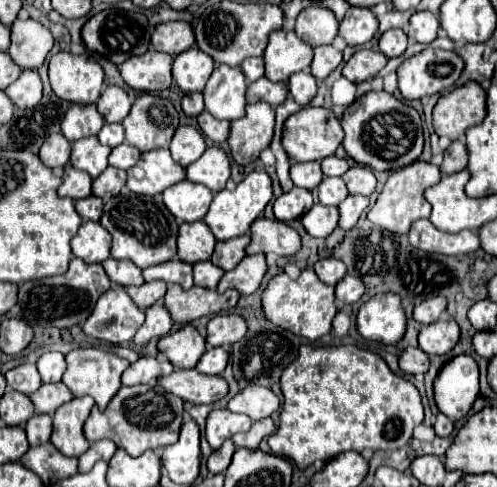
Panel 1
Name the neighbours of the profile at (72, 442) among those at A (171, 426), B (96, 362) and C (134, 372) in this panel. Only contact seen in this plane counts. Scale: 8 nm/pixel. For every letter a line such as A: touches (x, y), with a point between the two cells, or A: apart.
A: touches (84, 423)
B: touches (88, 396)
C: apart

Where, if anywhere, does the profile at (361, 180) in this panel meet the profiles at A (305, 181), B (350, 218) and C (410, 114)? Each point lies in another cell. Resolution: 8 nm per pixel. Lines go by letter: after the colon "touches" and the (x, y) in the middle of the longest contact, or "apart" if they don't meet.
A: apart
B: touches (358, 194)
C: touches (364, 165)

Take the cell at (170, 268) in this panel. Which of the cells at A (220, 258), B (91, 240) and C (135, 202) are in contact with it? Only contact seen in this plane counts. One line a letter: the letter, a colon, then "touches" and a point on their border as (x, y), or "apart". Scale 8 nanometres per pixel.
A: apart
B: apart
C: touches (159, 262)

